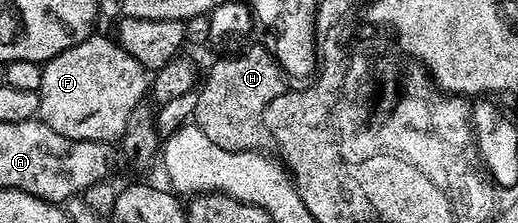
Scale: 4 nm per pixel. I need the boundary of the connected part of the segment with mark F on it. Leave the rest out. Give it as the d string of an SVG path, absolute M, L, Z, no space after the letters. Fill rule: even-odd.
M92 33L88 39L81 41L76 47L57 53L57 57L48 59L42 64L41 85L39 86L38 118L49 129L61 133L61 137L80 139L81 141L97 141L98 143L114 144L122 140L125 125L129 121L129 113L144 102L149 91L149 72L114 38L106 39L100 33Z

